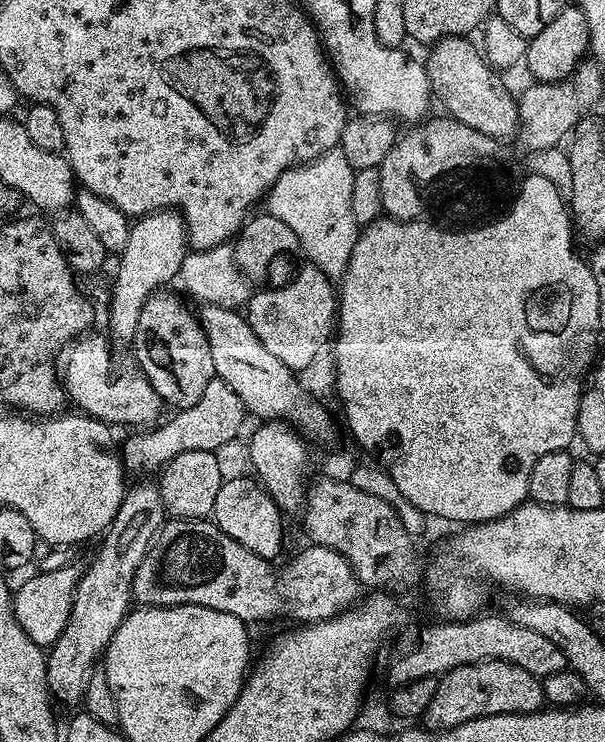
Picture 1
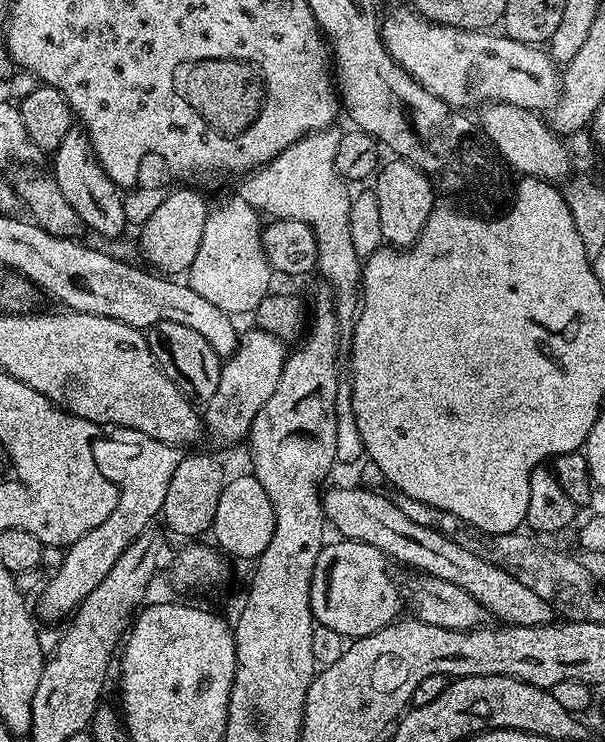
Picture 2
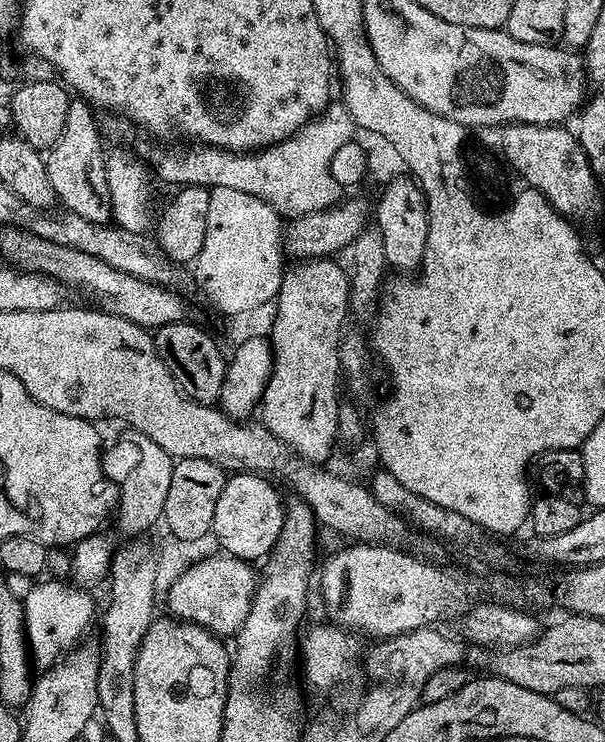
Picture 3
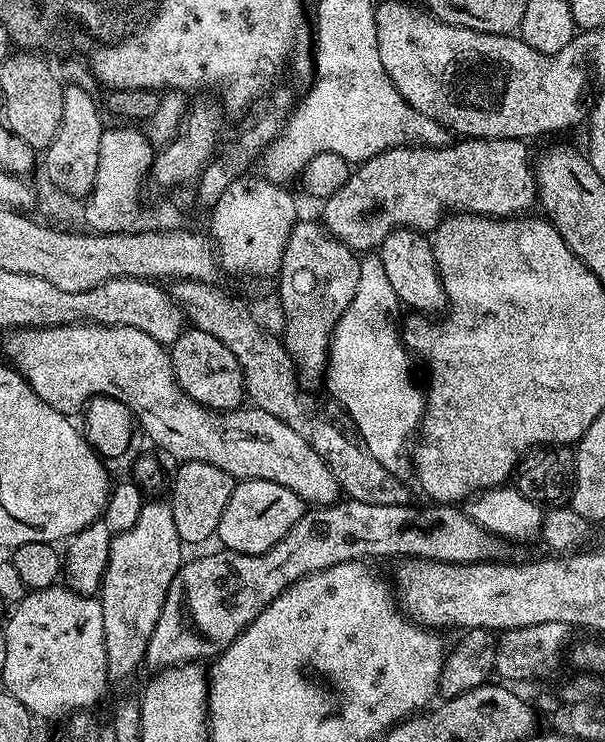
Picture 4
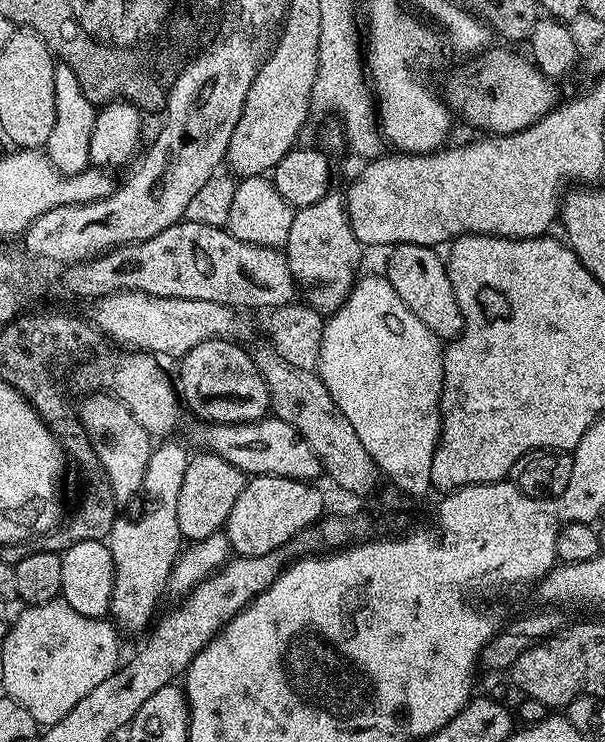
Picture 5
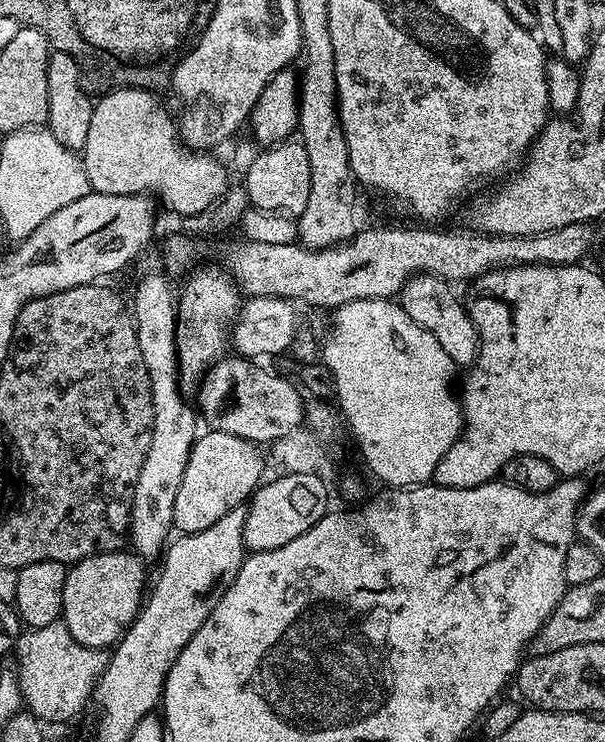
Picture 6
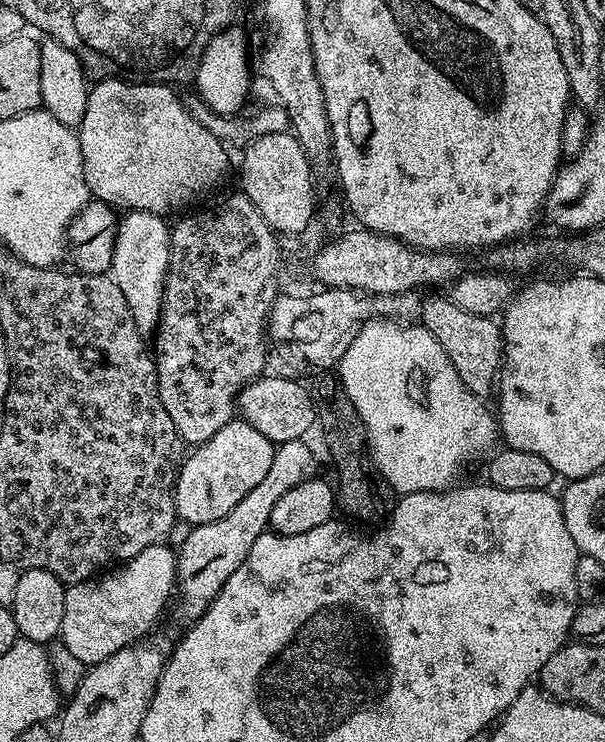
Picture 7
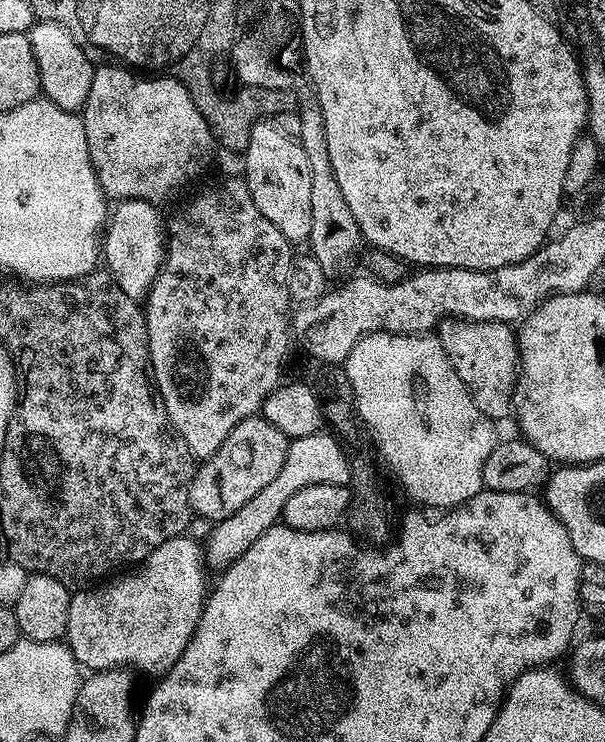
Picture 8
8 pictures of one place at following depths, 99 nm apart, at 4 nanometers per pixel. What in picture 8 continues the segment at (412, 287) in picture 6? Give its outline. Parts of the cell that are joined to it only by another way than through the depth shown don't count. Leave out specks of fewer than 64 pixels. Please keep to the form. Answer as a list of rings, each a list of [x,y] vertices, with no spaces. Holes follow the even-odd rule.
[[[446,320],[439,325],[438,339],[442,342],[442,350],[446,350],[446,358],[450,358],[450,366],[458,370],[458,378],[470,390],[470,398],[474,398],[474,406],[482,410],[489,420],[501,422],[514,408],[514,397],[520,371],[520,346],[517,333],[511,323],[478,322],[477,320]]]

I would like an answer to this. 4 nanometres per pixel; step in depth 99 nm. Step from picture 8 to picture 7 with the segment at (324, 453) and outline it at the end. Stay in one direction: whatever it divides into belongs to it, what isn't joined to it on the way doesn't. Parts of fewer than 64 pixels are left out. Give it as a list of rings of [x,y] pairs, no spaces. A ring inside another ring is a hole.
[[[291,440],[285,444],[276,445],[274,462],[270,462],[270,470],[266,473],[266,478],[262,478],[262,482],[258,482],[258,486],[254,486],[254,490],[250,490],[250,494],[246,494],[246,498],[242,498],[242,502],[238,502],[238,506],[234,506],[234,510],[230,510],[230,514],[226,514],[226,518],[218,518],[218,522],[195,525],[189,531],[192,533],[181,542],[180,548],[178,547],[176,580],[179,593],[182,594],[181,598],[180,595],[178,598],[182,619],[188,620],[187,622],[196,621],[214,602],[214,598],[222,590],[222,586],[226,586],[230,574],[234,574],[234,570],[238,570],[238,566],[242,566],[242,562],[246,562],[246,554],[250,554],[250,546],[254,546],[254,542],[258,542],[258,538],[263,532],[269,531],[270,514],[274,514],[274,502],[278,502],[278,498],[282,498],[282,494],[286,494],[286,490],[298,486],[304,480],[313,479],[317,475],[316,460],[306,445],[304,440]]]

